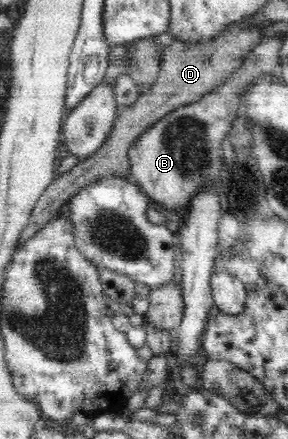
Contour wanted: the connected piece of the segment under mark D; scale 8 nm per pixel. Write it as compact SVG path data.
M262 25L254 29L242 27L240 31L237 31L238 28L235 27L230 31L220 33L214 39L201 42L182 42L182 40L175 39L162 53L162 61L154 85L148 92L138 97L136 103L120 110L120 114L111 127L108 139L94 153L81 157L73 168L55 177L42 192L24 231L20 233L17 246L26 243L26 239L34 237L46 223L58 217L60 207L68 203L73 195L87 185L96 183L106 175L129 177L131 169L128 149L134 145L134 141L174 109L196 102L206 93L213 92L216 86L223 84L231 74L237 71L244 57L263 40L262 29Z

